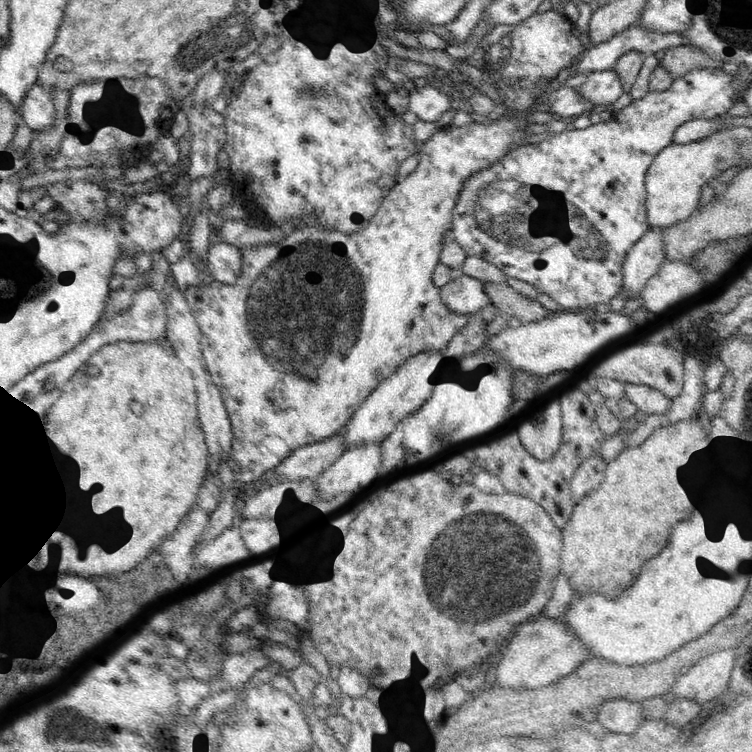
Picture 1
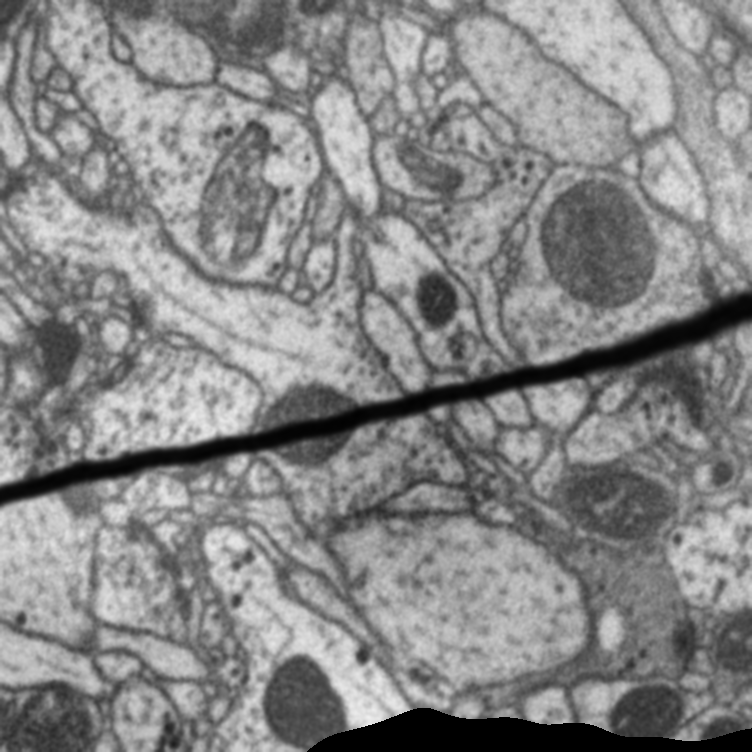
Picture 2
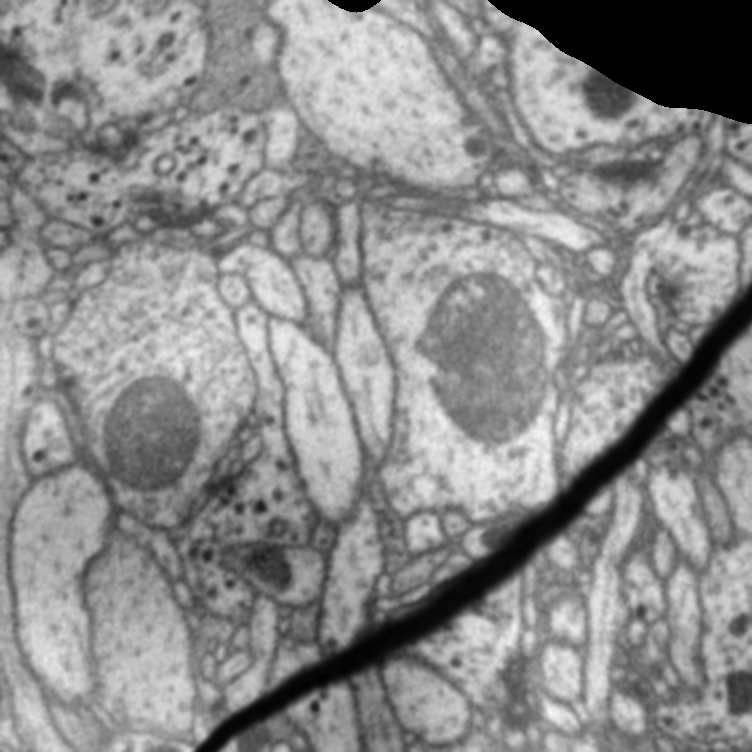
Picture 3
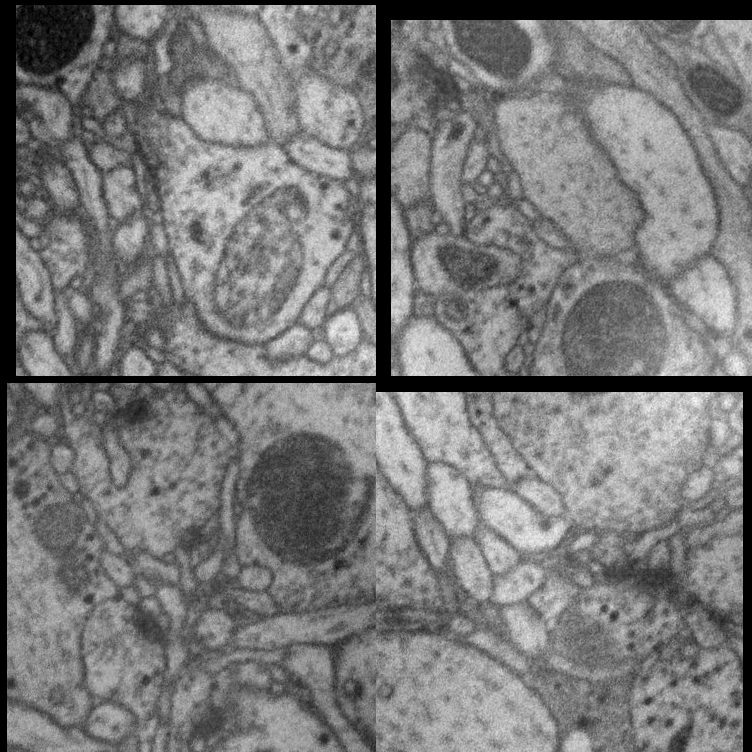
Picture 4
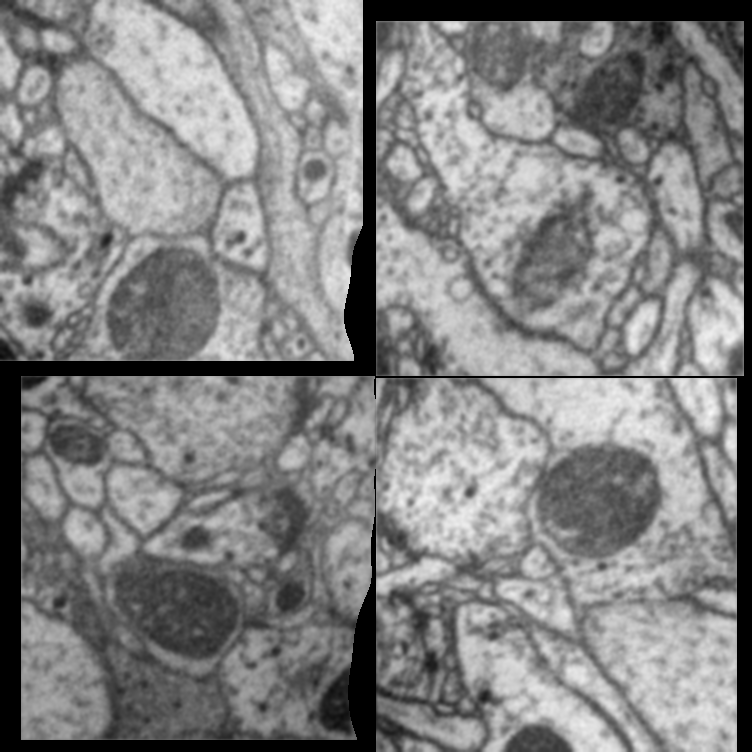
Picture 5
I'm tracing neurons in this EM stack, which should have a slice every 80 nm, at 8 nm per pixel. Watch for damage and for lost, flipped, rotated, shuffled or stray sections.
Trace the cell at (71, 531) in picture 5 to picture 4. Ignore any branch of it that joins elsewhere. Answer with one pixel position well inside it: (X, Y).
(527, 578)

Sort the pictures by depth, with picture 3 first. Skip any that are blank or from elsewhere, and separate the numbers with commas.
3, 4, 1, 2, 5

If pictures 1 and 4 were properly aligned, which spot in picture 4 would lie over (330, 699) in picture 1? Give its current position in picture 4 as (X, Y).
(708, 509)

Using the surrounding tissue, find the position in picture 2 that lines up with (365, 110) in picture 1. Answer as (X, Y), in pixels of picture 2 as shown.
(140, 394)

